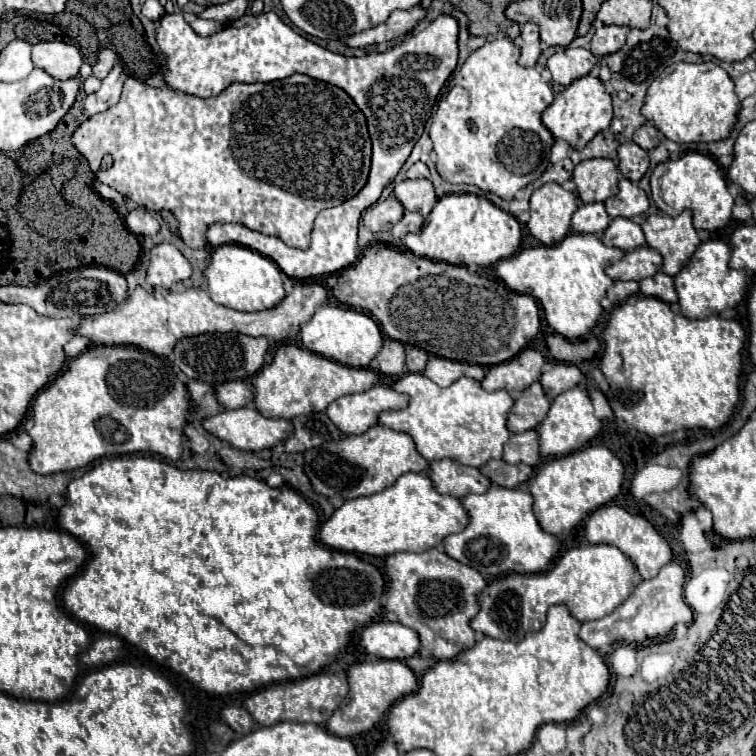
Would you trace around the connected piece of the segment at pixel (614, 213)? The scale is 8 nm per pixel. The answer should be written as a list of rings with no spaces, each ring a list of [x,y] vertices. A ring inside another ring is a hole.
[[[627,178],[619,180],[619,192],[609,200],[605,200],[603,204],[611,218],[617,218],[617,216],[633,218],[637,214],[643,214],[649,208],[647,194]]]

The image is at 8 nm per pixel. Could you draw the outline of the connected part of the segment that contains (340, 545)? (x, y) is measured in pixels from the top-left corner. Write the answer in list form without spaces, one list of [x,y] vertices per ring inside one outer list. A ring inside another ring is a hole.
[[[407,472],[397,482],[377,494],[345,500],[319,528],[319,540],[335,550],[351,554],[387,556],[393,552],[423,552],[443,542],[447,534],[461,532],[467,512],[459,498],[433,490],[425,474]]]

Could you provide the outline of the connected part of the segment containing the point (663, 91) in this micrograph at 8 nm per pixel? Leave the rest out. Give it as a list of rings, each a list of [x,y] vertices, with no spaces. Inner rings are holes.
[[[677,62],[665,68],[649,86],[641,114],[673,142],[717,142],[729,136],[739,110],[739,98],[733,92],[733,80],[713,64]]]

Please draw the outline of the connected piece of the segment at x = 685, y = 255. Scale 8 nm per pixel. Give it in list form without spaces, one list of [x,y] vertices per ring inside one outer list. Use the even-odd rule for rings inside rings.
[[[685,210],[677,218],[667,214],[653,214],[643,224],[647,246],[663,256],[661,270],[667,276],[675,276],[699,246],[697,232],[691,224],[691,212]]]

